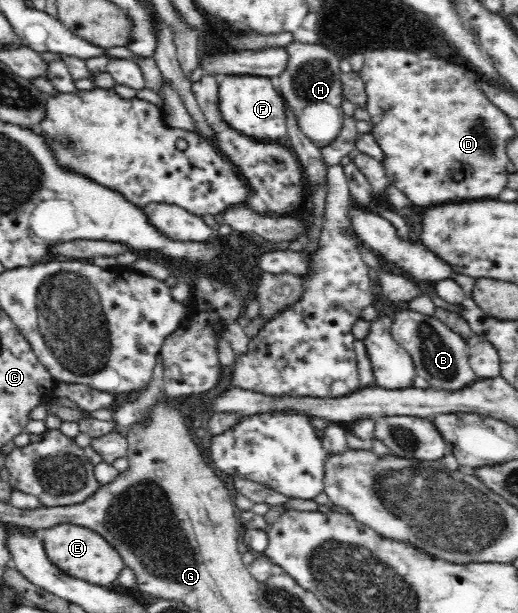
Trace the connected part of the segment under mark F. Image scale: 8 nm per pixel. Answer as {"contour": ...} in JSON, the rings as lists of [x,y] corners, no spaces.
{"contour":[[[233,75],[219,81],[221,113],[229,125],[254,140],[284,143],[288,137],[288,111],[281,91],[267,75]]]}

